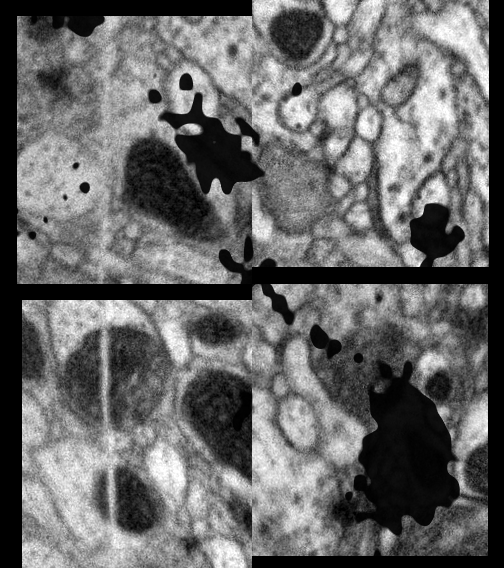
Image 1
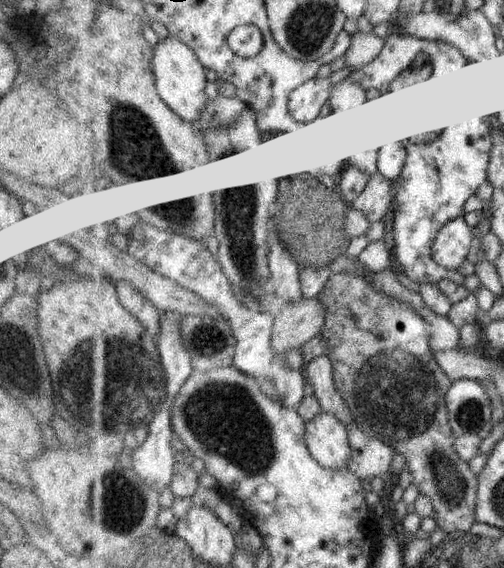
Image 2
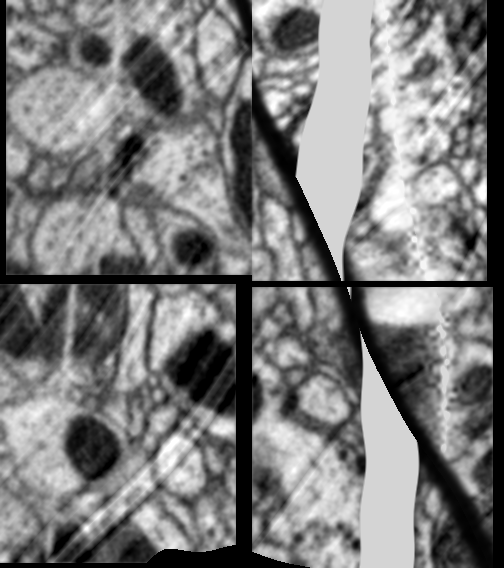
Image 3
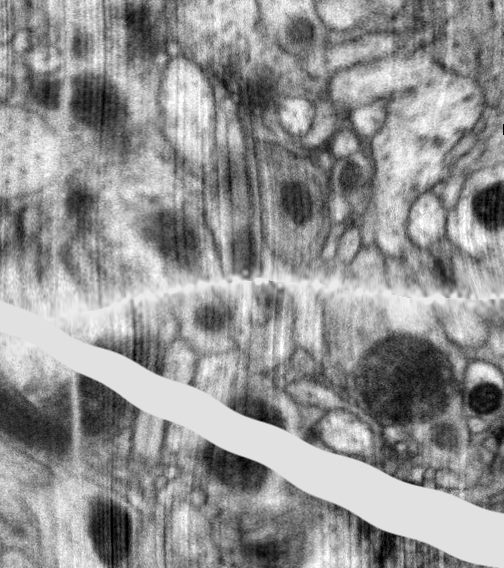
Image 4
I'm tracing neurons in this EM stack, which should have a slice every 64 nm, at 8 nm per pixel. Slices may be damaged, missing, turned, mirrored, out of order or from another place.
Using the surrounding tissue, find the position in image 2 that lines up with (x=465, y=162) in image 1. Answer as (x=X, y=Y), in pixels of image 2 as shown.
(x=485, y=208)

